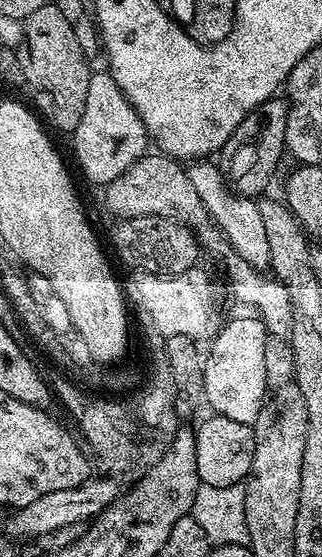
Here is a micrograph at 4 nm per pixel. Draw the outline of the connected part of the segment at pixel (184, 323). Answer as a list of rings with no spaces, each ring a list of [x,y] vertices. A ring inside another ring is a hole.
[[[198,266],[184,271],[183,274],[168,277],[132,271],[123,284],[126,301],[132,307],[140,304],[150,317],[147,318],[148,323],[165,330],[168,336],[183,334],[184,337],[191,337],[198,342],[204,341],[203,338],[211,340],[217,335],[221,322],[215,314],[213,284],[203,268]]]

